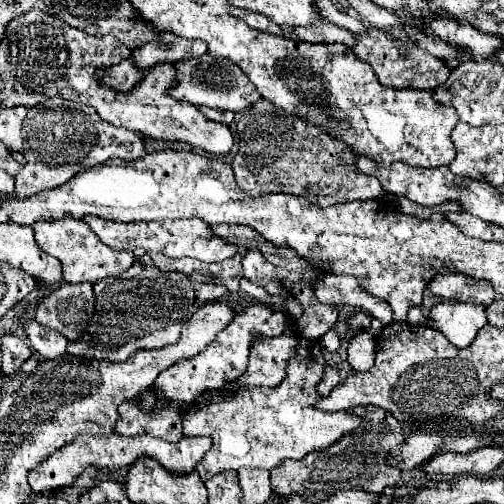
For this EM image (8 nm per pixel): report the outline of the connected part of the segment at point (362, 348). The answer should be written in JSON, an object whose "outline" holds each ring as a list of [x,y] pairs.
{"outline":[[[359,332],[351,338],[347,348],[347,362],[355,372],[367,372],[375,364],[377,340],[367,332]]]}

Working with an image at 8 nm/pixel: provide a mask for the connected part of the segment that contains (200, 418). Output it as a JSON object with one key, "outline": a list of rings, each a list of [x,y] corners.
{"outline":[[[299,338],[299,354],[291,360],[291,366],[287,366],[287,378],[275,386],[275,388],[245,388],[239,390],[235,382],[229,382],[225,390],[219,392],[209,392],[211,402],[207,406],[193,406],[185,412],[183,416],[183,434],[185,436],[211,436],[213,446],[205,454],[203,462],[197,466],[197,474],[201,480],[209,480],[215,474],[223,470],[239,470],[241,466],[247,468],[259,468],[259,470],[273,470],[281,466],[283,460],[301,460],[309,452],[319,452],[325,450],[327,446],[335,444],[343,436],[351,434],[355,428],[363,426],[365,420],[357,418],[355,414],[349,412],[323,412],[317,408],[317,402],[323,398],[317,392],[317,384],[323,378],[325,370],[325,358],[319,342],[311,342],[305,338]]]}

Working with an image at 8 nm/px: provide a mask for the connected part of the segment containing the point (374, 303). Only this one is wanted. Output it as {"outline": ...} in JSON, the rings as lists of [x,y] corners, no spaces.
{"outline":[[[327,273],[315,284],[315,294],[323,304],[357,306],[373,318],[381,320],[383,326],[393,322],[391,306],[387,306],[387,302],[383,302],[381,298],[367,294],[353,276]]]}

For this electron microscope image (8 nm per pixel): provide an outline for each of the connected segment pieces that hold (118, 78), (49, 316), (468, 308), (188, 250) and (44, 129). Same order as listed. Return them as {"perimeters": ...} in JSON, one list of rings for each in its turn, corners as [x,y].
{"perimeters":[[[[123,60],[109,70],[99,70],[99,80],[105,86],[111,86],[115,90],[127,90],[127,88],[133,88],[135,82],[141,82],[143,74],[145,72],[137,70],[131,60]]],[[[61,284],[35,306],[35,320],[59,330],[67,340],[75,340],[93,314],[91,284]]],[[[441,302],[431,308],[429,318],[433,320],[433,328],[443,332],[457,348],[467,348],[487,324],[485,306],[481,304]]],[[[87,214],[83,220],[97,234],[97,238],[113,250],[135,250],[139,246],[145,252],[163,252],[165,256],[171,256],[171,258],[191,256],[201,262],[221,262],[221,260],[227,260],[237,254],[237,246],[215,236],[211,226],[203,220],[163,220],[163,222],[117,224],[117,222],[103,220],[93,214]]],[[[71,102],[69,106],[59,110],[53,108],[47,110],[43,104],[29,108],[27,118],[23,120],[23,138],[25,138],[23,144],[25,164],[17,174],[17,186],[15,186],[17,198],[27,198],[41,190],[61,186],[77,172],[93,168],[109,158],[135,160],[145,156],[143,150],[145,142],[139,134],[127,128],[111,126],[109,122],[101,120],[93,108],[77,102]]]]}

